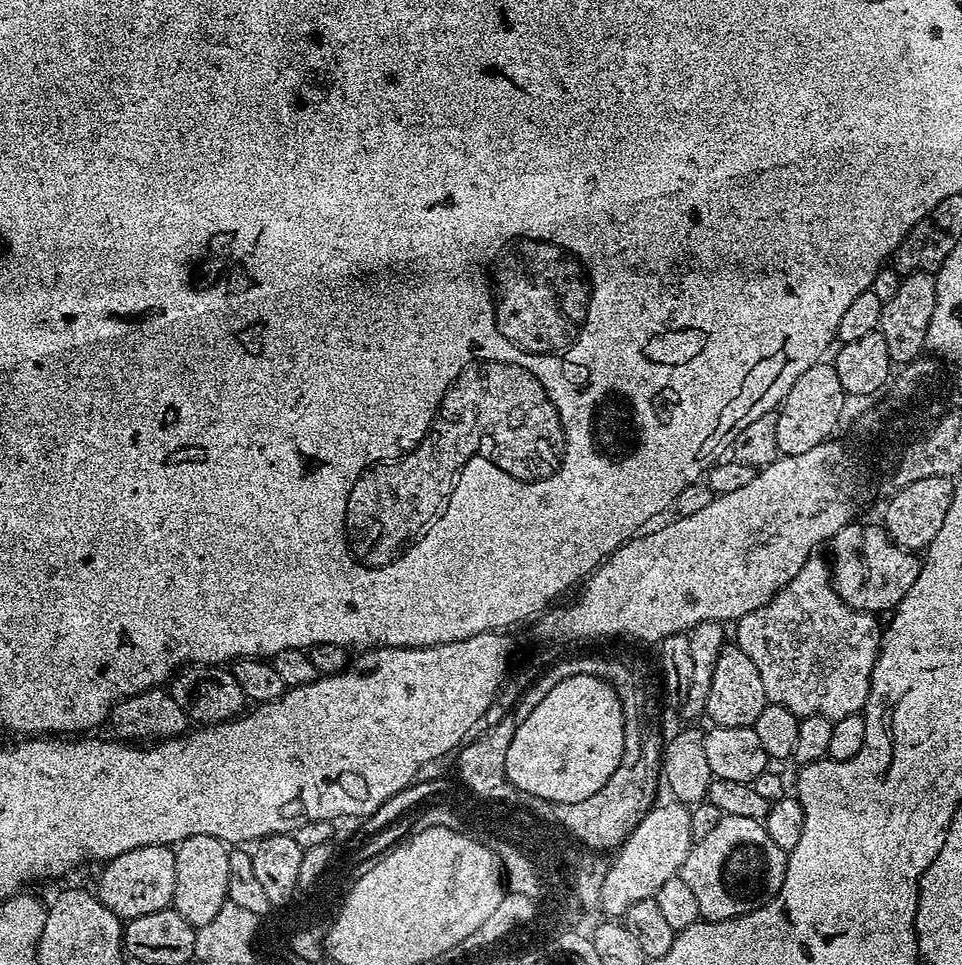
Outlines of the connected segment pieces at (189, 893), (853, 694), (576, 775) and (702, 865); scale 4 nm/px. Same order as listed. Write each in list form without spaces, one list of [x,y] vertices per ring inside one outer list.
[[[191,836],[180,841],[175,853],[176,889],[172,895],[171,907],[182,914],[182,918],[186,918],[186,922],[190,922],[193,928],[201,928],[210,922],[210,918],[214,918],[214,914],[218,914],[218,910],[222,910],[228,899],[229,849],[223,840],[213,836]]]
[[[813,554],[802,570],[798,570],[798,574],[794,574],[794,578],[776,592],[769,604],[763,604],[758,610],[735,621],[734,642],[748,655],[750,662],[758,666],[769,704],[780,704],[798,718],[818,714],[835,722],[864,711],[874,662],[880,651],[882,628],[876,625],[876,620],[873,613],[854,612],[843,604],[832,586],[829,561]]]
[[[583,672],[558,682],[528,712],[528,717],[519,721],[506,752],[505,774],[517,791],[532,797],[548,799],[550,803],[574,803],[590,797],[606,785],[606,780],[621,765],[626,708],[616,696],[611,683],[599,676]]]
[[[723,815],[718,826],[715,826],[706,838],[693,843],[690,854],[678,874],[693,891],[694,899],[698,901],[698,910],[704,920],[729,920],[754,911],[768,897],[774,896],[782,886],[787,865],[788,853],[773,842],[770,834],[766,834],[761,821]]]

